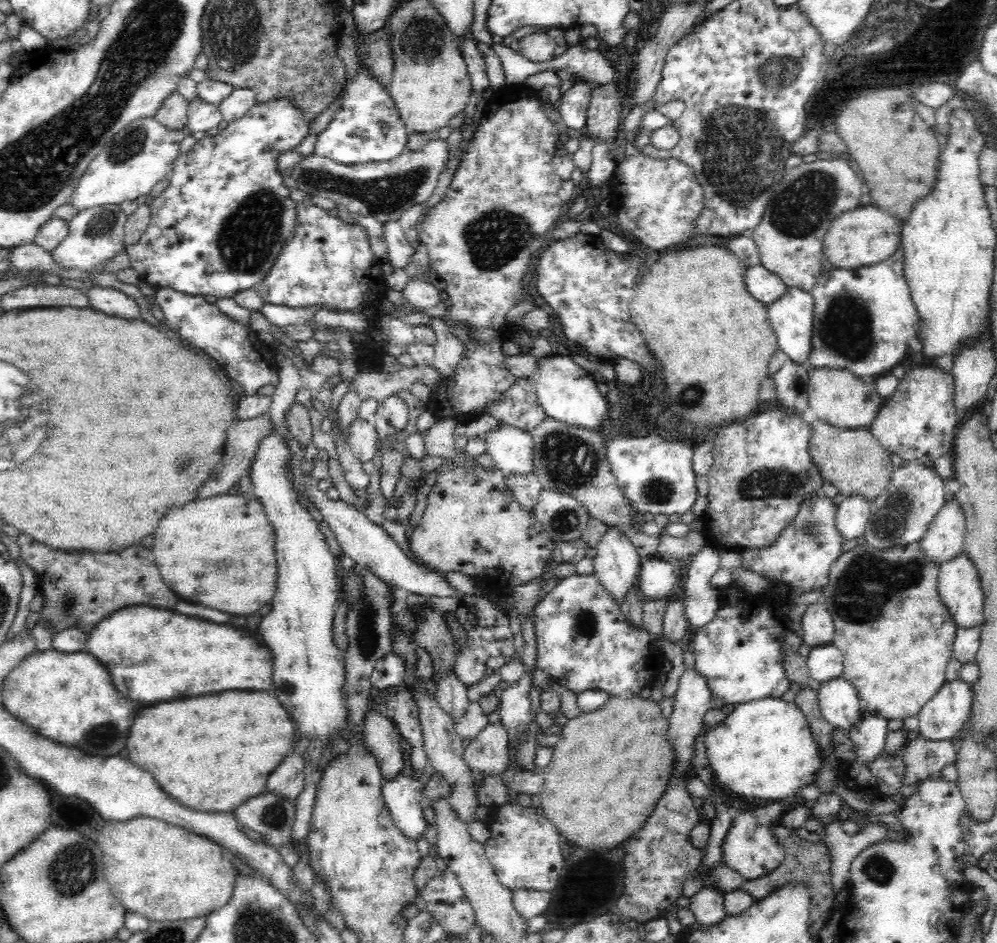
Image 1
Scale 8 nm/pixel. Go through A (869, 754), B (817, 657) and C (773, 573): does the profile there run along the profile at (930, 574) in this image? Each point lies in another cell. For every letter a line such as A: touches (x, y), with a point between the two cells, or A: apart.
A: touches (873, 714)
B: touches (842, 654)
C: touches (828, 571)

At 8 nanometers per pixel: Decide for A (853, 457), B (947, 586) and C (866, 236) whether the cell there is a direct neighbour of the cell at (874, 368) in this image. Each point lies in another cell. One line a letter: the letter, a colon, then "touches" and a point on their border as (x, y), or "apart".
A: apart
B: apart
C: touches (866, 266)

